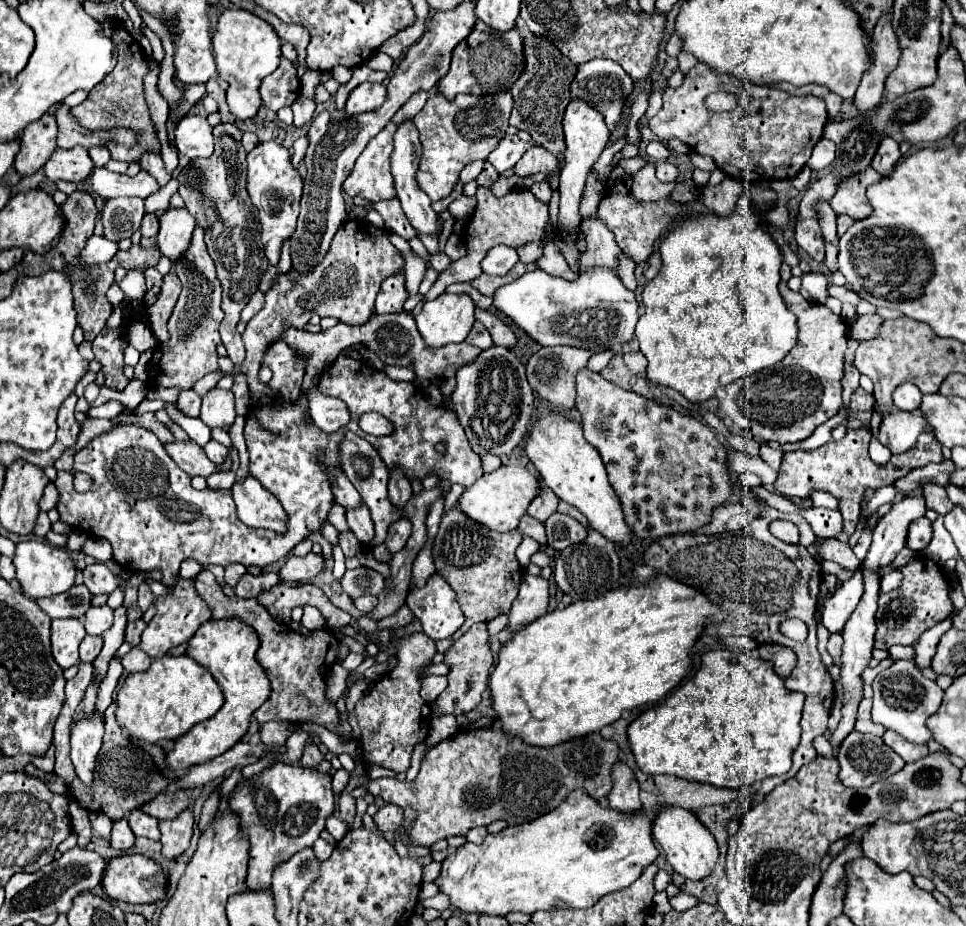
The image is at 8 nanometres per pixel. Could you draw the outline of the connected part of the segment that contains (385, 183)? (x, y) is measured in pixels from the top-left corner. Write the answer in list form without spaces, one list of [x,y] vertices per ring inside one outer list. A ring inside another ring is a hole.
[[[389,122],[357,158],[355,168],[343,182],[343,190],[351,198],[361,196],[371,202],[379,202],[396,196],[389,164],[393,152],[393,132],[395,124]]]

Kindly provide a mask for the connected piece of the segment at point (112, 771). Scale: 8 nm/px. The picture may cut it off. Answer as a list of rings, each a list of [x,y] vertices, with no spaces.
[[[115,701],[105,711],[105,736],[103,736],[103,746],[97,758],[97,768],[95,768],[95,784],[91,788],[83,786],[79,778],[73,782],[73,794],[77,802],[89,810],[89,812],[99,812],[105,814],[113,820],[123,818],[127,812],[143,806],[149,802],[155,794],[163,792],[167,788],[167,778],[159,772],[157,764],[153,762],[153,756],[147,754],[143,748],[133,744],[127,736],[119,732],[116,712],[117,704]]]

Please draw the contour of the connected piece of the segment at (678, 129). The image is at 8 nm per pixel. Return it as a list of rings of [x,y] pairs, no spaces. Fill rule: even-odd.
[[[697,62],[687,74],[685,74],[685,80],[683,80],[683,84],[679,86],[679,88],[667,88],[665,90],[665,94],[663,94],[663,108],[657,112],[657,116],[653,116],[651,120],[649,120],[649,128],[651,128],[651,132],[661,140],[661,144],[667,144],[671,138],[677,138],[677,140],[681,140],[681,142],[685,142],[691,150],[695,150],[697,154],[703,154],[703,156],[711,156],[713,160],[715,160],[715,164],[727,174],[727,176],[733,176],[733,178],[739,178],[739,180],[743,180],[743,182],[755,182],[755,180],[785,180],[785,178],[793,178],[795,174],[799,174],[799,170],[805,166],[805,162],[807,162],[807,158],[811,156],[811,150],[815,148],[815,144],[819,142],[819,138],[823,136],[823,128],[825,128],[825,124],[827,124],[827,110],[825,110],[825,102],[821,100],[821,98],[815,98],[815,96],[791,96],[791,94],[787,94],[787,92],[783,92],[783,90],[775,90],[775,88],[765,88],[765,86],[747,86],[747,84],[743,84],[739,78],[731,78],[731,76],[727,76],[727,74],[719,74],[719,72],[715,72],[715,70],[711,70],[709,66],[703,66],[703,62]],[[717,90],[727,90],[727,92],[731,92],[731,94],[737,94],[739,96],[739,108],[735,108],[735,110],[731,110],[731,112],[713,112],[713,110],[709,110],[707,106],[705,106],[705,98],[709,96],[709,94],[713,94],[713,92],[717,92]],[[745,106],[755,106],[755,112],[745,112]],[[755,114],[755,124],[743,124],[745,122],[745,116],[753,116]],[[769,122],[775,122],[775,128],[771,126],[765,126],[765,128],[761,128],[759,124],[769,124]]]

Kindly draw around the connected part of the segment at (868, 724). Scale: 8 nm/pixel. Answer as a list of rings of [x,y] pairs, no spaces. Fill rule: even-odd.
[[[863,698],[859,704],[859,712],[857,712],[857,724],[855,724],[857,732],[867,732],[867,734],[875,734],[875,736],[883,736],[885,728],[875,724],[871,720],[871,698]]]

